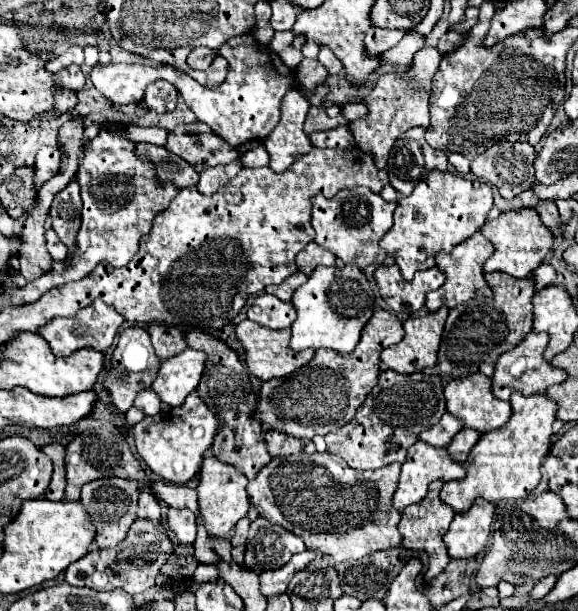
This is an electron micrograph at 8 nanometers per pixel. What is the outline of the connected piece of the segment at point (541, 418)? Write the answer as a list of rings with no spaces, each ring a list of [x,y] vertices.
[[[515,391],[509,401],[513,405],[511,419],[503,427],[481,435],[477,445],[471,449],[467,463],[463,463],[467,467],[467,475],[459,481],[447,481],[441,489],[441,499],[457,513],[467,511],[477,497],[485,497],[493,503],[523,499],[541,481],[541,463],[551,449],[557,403],[545,393],[525,397],[521,391]]]

